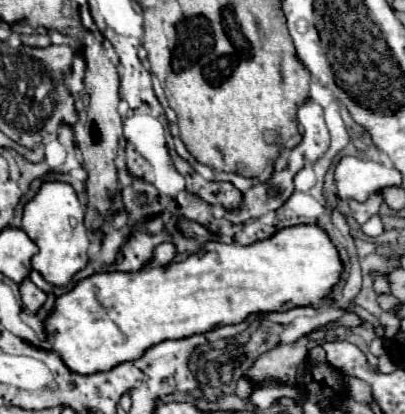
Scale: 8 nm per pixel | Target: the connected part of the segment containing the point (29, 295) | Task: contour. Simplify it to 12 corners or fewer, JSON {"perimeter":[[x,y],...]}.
{"perimeter":[[31,283],[19,285],[23,303],[31,315],[41,309],[47,295]]}

